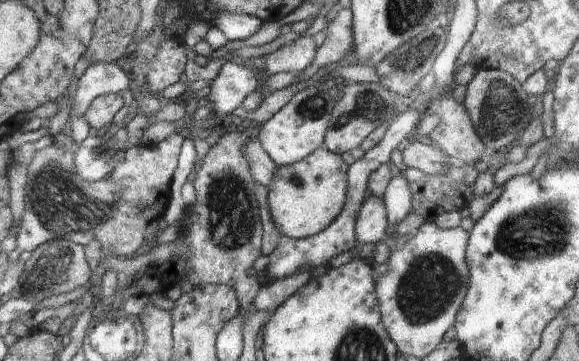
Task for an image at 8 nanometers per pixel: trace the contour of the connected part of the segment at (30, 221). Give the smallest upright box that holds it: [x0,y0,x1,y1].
[16,134,182,258]

